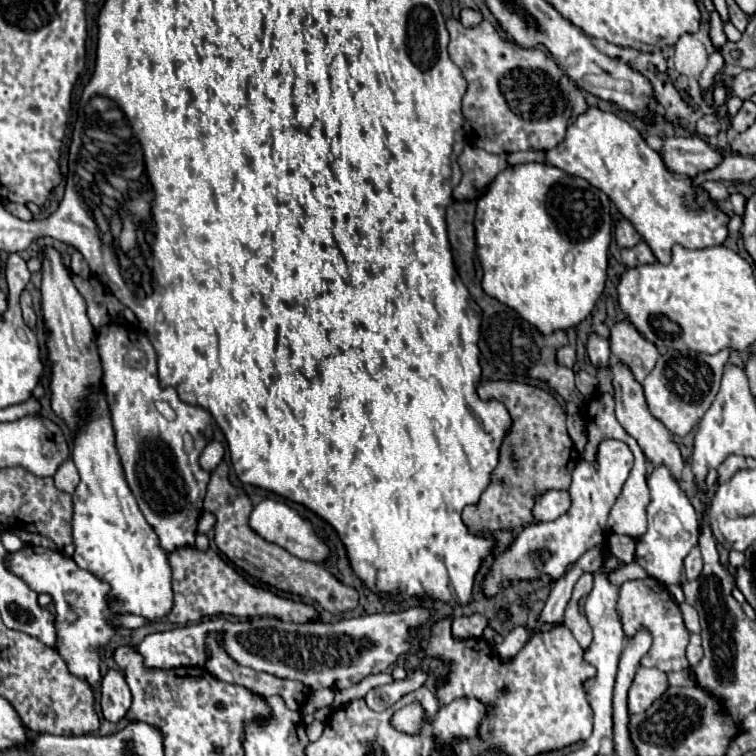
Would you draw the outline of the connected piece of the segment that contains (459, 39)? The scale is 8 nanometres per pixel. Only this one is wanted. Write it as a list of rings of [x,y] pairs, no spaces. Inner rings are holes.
[[[448,20],[450,32],[448,52],[468,80],[462,102],[466,142],[494,152],[548,150],[564,140],[570,124],[568,100],[562,94],[560,80],[564,72],[540,48],[516,50],[512,42],[504,42],[494,24],[482,20],[474,28],[464,28],[460,20]]]

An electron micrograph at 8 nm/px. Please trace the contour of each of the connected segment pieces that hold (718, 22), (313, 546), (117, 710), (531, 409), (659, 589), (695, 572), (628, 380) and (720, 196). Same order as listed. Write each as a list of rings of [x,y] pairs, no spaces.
[[[716,10],[710,12],[710,38],[712,38],[716,48],[720,48],[726,42],[726,34],[722,30],[722,18],[720,18],[720,14]]]
[[[266,498],[262,500],[258,506],[254,506],[252,510],[252,516],[250,516],[250,528],[254,532],[258,532],[264,540],[268,542],[276,542],[278,546],[282,546],[284,550],[288,550],[290,554],[294,554],[296,558],[302,558],[302,560],[310,560],[310,562],[324,562],[330,558],[330,548],[326,546],[326,542],[314,532],[312,528],[312,522],[302,518],[298,510],[294,510],[292,506],[280,502],[280,500],[272,500],[272,498]]]
[[[108,670],[108,674],[102,678],[102,688],[100,688],[100,706],[102,714],[110,722],[118,722],[126,716],[132,704],[132,694],[130,688],[118,670]]]
[[[482,382],[476,388],[482,400],[502,402],[512,418],[512,426],[500,446],[500,460],[492,472],[492,482],[482,492],[480,502],[462,510],[462,522],[472,534],[510,530],[534,522],[532,508],[536,494],[548,490],[568,490],[570,474],[580,456],[566,432],[566,412],[554,396],[530,384],[520,382]]]
[[[646,576],[644,580],[624,582],[620,586],[616,612],[620,616],[626,638],[632,638],[640,630],[648,630],[650,636],[652,636],[652,646],[650,646],[648,654],[640,660],[642,666],[656,666],[662,672],[676,672],[676,670],[688,668],[688,660],[686,660],[684,652],[686,652],[690,634],[684,626],[678,604],[674,602],[668,588],[660,580],[656,580],[652,576]]]
[[[694,546],[684,558],[684,574],[688,580],[696,580],[700,572],[702,572],[702,556],[700,556],[700,548]]]
[[[622,362],[610,366],[610,372],[612,372],[612,386],[614,386],[614,402],[616,402],[616,418],[618,418],[618,422],[622,424],[622,428],[632,438],[636,438],[636,442],[642,448],[642,452],[646,454],[648,460],[654,462],[654,466],[666,464],[672,470],[672,476],[682,480],[682,468],[684,468],[682,454],[680,454],[678,446],[672,442],[670,432],[664,428],[664,424],[650,414],[650,410],[646,406],[646,398],[644,398],[642,386],[632,378],[632,372]]]
[[[708,182],[704,188],[710,192],[710,196],[714,200],[726,200],[728,198],[728,190],[726,190],[724,182]]]

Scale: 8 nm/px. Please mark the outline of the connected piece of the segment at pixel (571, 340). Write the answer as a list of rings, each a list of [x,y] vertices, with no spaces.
[[[568,328],[568,330],[566,330],[566,336],[568,336],[568,344],[558,350],[556,362],[558,362],[560,366],[572,368],[572,366],[576,364],[576,330],[574,330],[574,328]]]

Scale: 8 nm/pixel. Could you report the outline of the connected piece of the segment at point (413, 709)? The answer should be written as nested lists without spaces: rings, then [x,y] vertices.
[[[413,702],[405,706],[404,708],[394,713],[394,726],[402,732],[408,732],[408,734],[416,734],[416,730],[420,728],[422,724],[422,718],[424,718],[424,710],[418,702]]]

